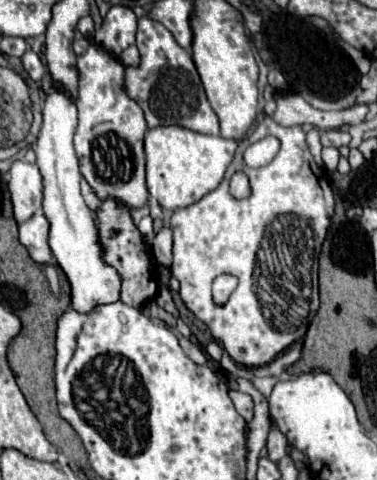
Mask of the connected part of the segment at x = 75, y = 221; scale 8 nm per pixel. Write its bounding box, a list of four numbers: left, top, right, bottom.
[36,73,120,311]

